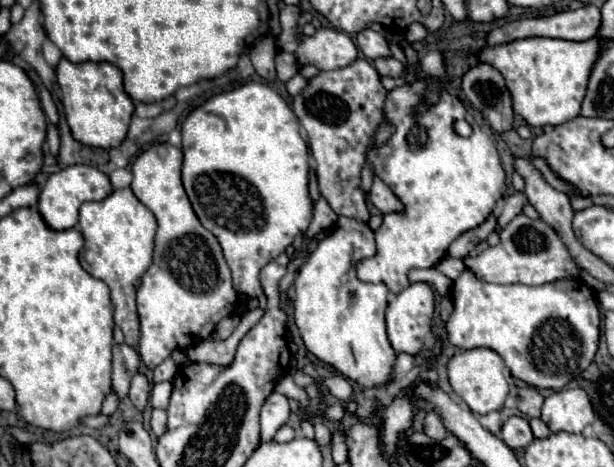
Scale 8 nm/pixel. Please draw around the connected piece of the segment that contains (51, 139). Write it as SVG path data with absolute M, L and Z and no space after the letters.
M48 123L48 135L46 135L46 145L48 145L48 149L50 149L50 153L56 157L58 155L58 143L60 143L60 139L58 139L58 129L54 127L54 125L50 125Z

